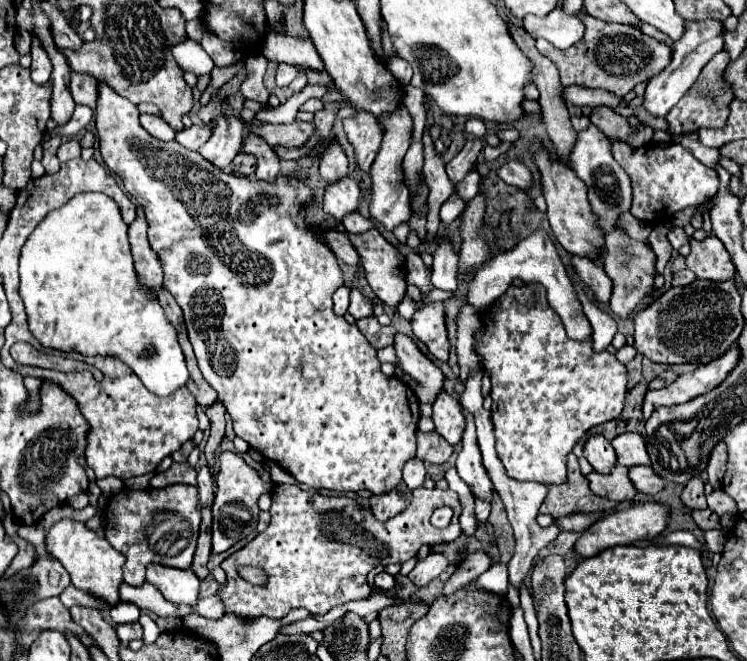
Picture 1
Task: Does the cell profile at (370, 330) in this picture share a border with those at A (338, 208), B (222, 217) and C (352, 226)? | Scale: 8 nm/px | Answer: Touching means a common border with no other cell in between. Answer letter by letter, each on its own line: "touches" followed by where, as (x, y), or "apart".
A: apart
B: touches (365, 336)
C: apart

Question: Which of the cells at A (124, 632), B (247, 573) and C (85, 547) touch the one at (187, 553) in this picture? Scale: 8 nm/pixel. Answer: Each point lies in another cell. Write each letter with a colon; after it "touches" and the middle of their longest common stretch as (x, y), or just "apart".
A: apart
B: apart
C: touches (121, 554)

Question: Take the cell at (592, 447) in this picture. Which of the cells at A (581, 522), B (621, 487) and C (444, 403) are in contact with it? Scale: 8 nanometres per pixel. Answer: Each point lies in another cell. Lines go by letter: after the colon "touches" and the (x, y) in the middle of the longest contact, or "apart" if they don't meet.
A: apart
B: touches (603, 473)
C: apart

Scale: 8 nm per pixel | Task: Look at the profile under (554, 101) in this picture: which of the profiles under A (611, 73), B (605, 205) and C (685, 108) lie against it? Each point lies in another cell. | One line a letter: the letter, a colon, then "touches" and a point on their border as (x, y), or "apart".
A: touches (552, 61)
B: touches (572, 149)
C: apart

